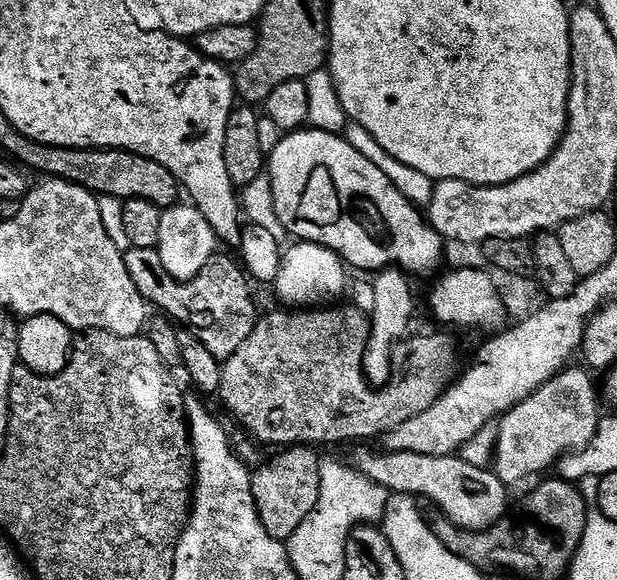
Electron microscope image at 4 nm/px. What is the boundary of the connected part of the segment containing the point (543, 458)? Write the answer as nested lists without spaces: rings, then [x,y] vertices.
[[[575,366],[560,371],[498,420],[493,470],[502,483],[514,485],[530,475],[542,476],[547,473],[542,471],[550,467],[552,470],[564,455],[580,451],[593,439],[593,433],[597,433],[601,418],[601,395],[595,392],[592,372]]]

